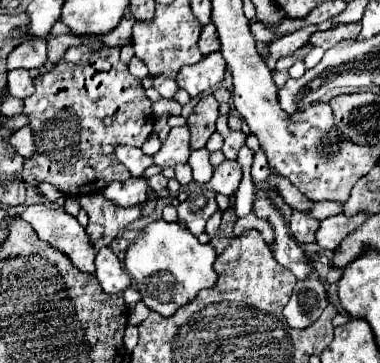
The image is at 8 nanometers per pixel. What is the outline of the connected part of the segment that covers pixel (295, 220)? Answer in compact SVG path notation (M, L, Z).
M294 211L290 219L290 233L298 243L314 243L318 219L310 217L308 211Z

